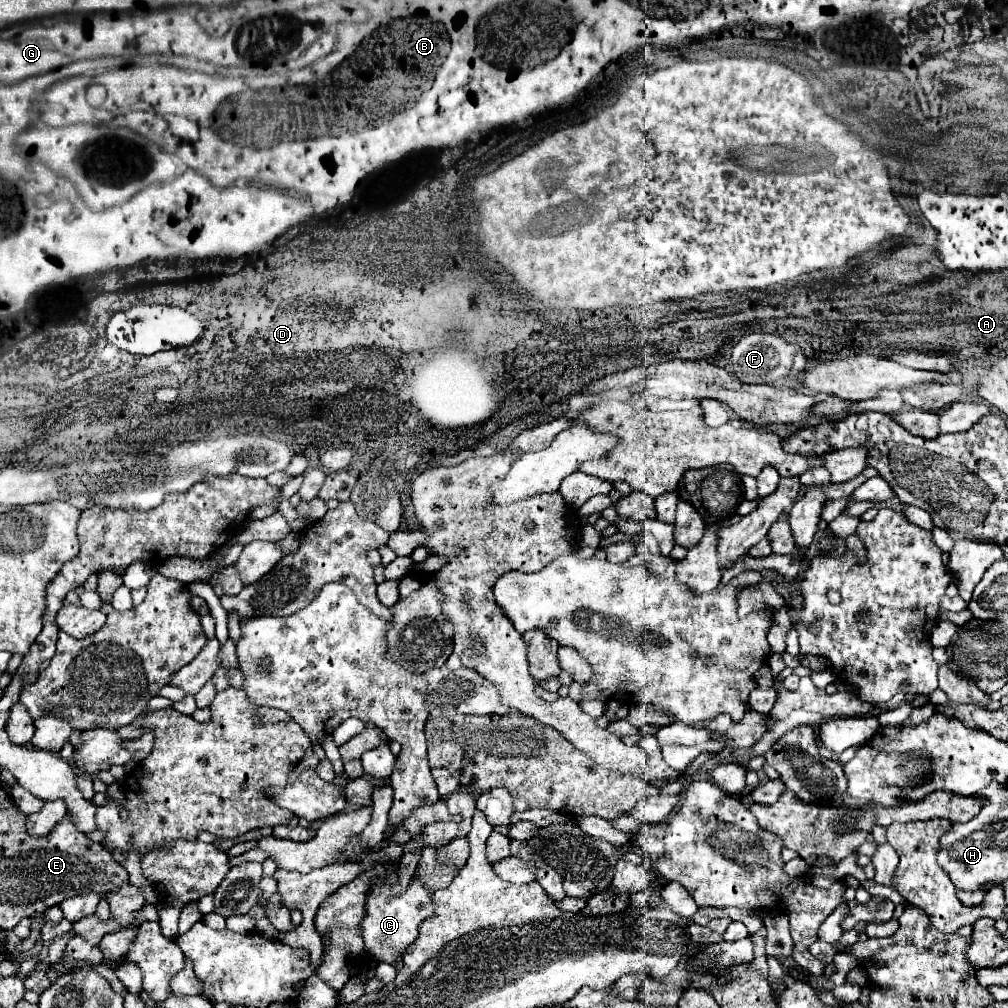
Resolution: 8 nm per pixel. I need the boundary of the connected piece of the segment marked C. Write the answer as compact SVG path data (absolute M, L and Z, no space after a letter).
M388 866L388 876L372 888L366 900L368 914L362 920L366 956L374 956L378 962L388 962L388 964L394 964L396 958L406 952L406 948L418 938L418 928L422 920L434 914L432 894L426 892L426 888L422 888L422 884L418 884L416 880L410 882L410 886L402 896L392 894L390 886L396 882L396 872L398 872L398 866Z

